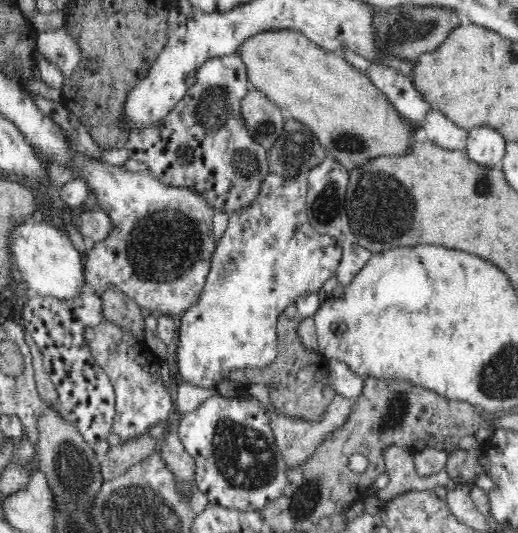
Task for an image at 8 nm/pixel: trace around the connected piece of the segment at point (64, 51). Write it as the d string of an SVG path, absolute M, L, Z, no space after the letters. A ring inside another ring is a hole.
M65 29L46 31L36 36L39 53L46 61L57 66L65 80L82 62L82 50Z

